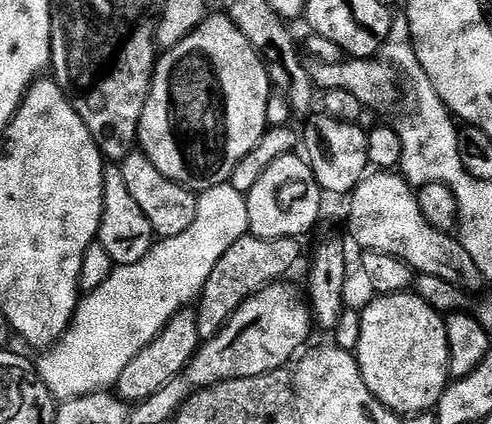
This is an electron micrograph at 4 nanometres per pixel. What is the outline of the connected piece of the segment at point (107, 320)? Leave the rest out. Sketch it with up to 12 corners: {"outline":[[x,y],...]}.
{"outline":[[201,192],[184,233],[115,266],[41,352],[55,400],[113,388],[249,232]]}

